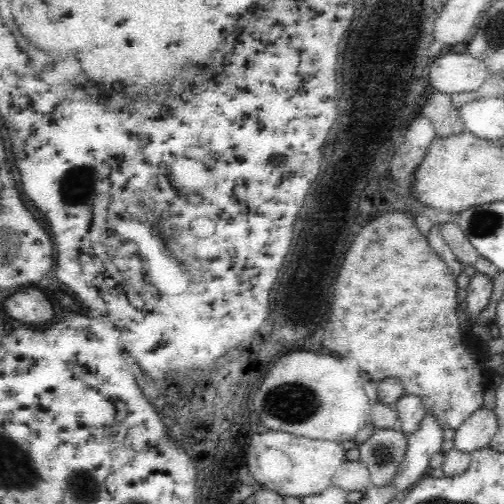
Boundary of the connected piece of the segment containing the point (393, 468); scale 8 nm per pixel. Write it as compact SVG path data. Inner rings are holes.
M376 429L364 444L358 445L360 461L370 472L374 486L385 487L394 480L407 452L407 436L395 429Z

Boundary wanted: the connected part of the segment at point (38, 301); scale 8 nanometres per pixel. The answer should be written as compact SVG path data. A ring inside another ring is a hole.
M24 286L4 300L4 310L8 316L24 322L24 324L40 324L48 322L54 316L52 302L48 300L42 288Z

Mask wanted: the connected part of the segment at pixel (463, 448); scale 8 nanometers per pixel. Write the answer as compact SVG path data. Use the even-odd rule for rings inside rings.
M482 406L457 428L453 440L454 448L461 452L472 453L474 450L489 447L498 430L495 412Z

